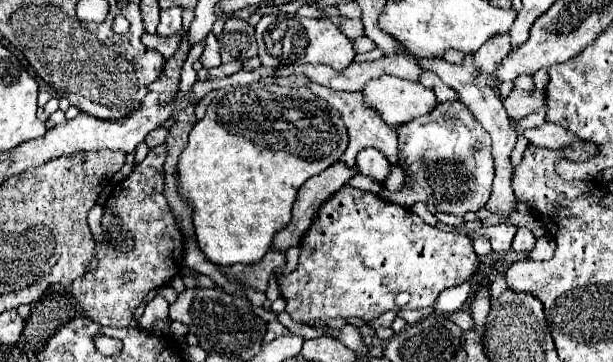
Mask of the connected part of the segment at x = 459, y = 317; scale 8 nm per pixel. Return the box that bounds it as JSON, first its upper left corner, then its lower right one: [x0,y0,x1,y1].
[448,310,474,330]

